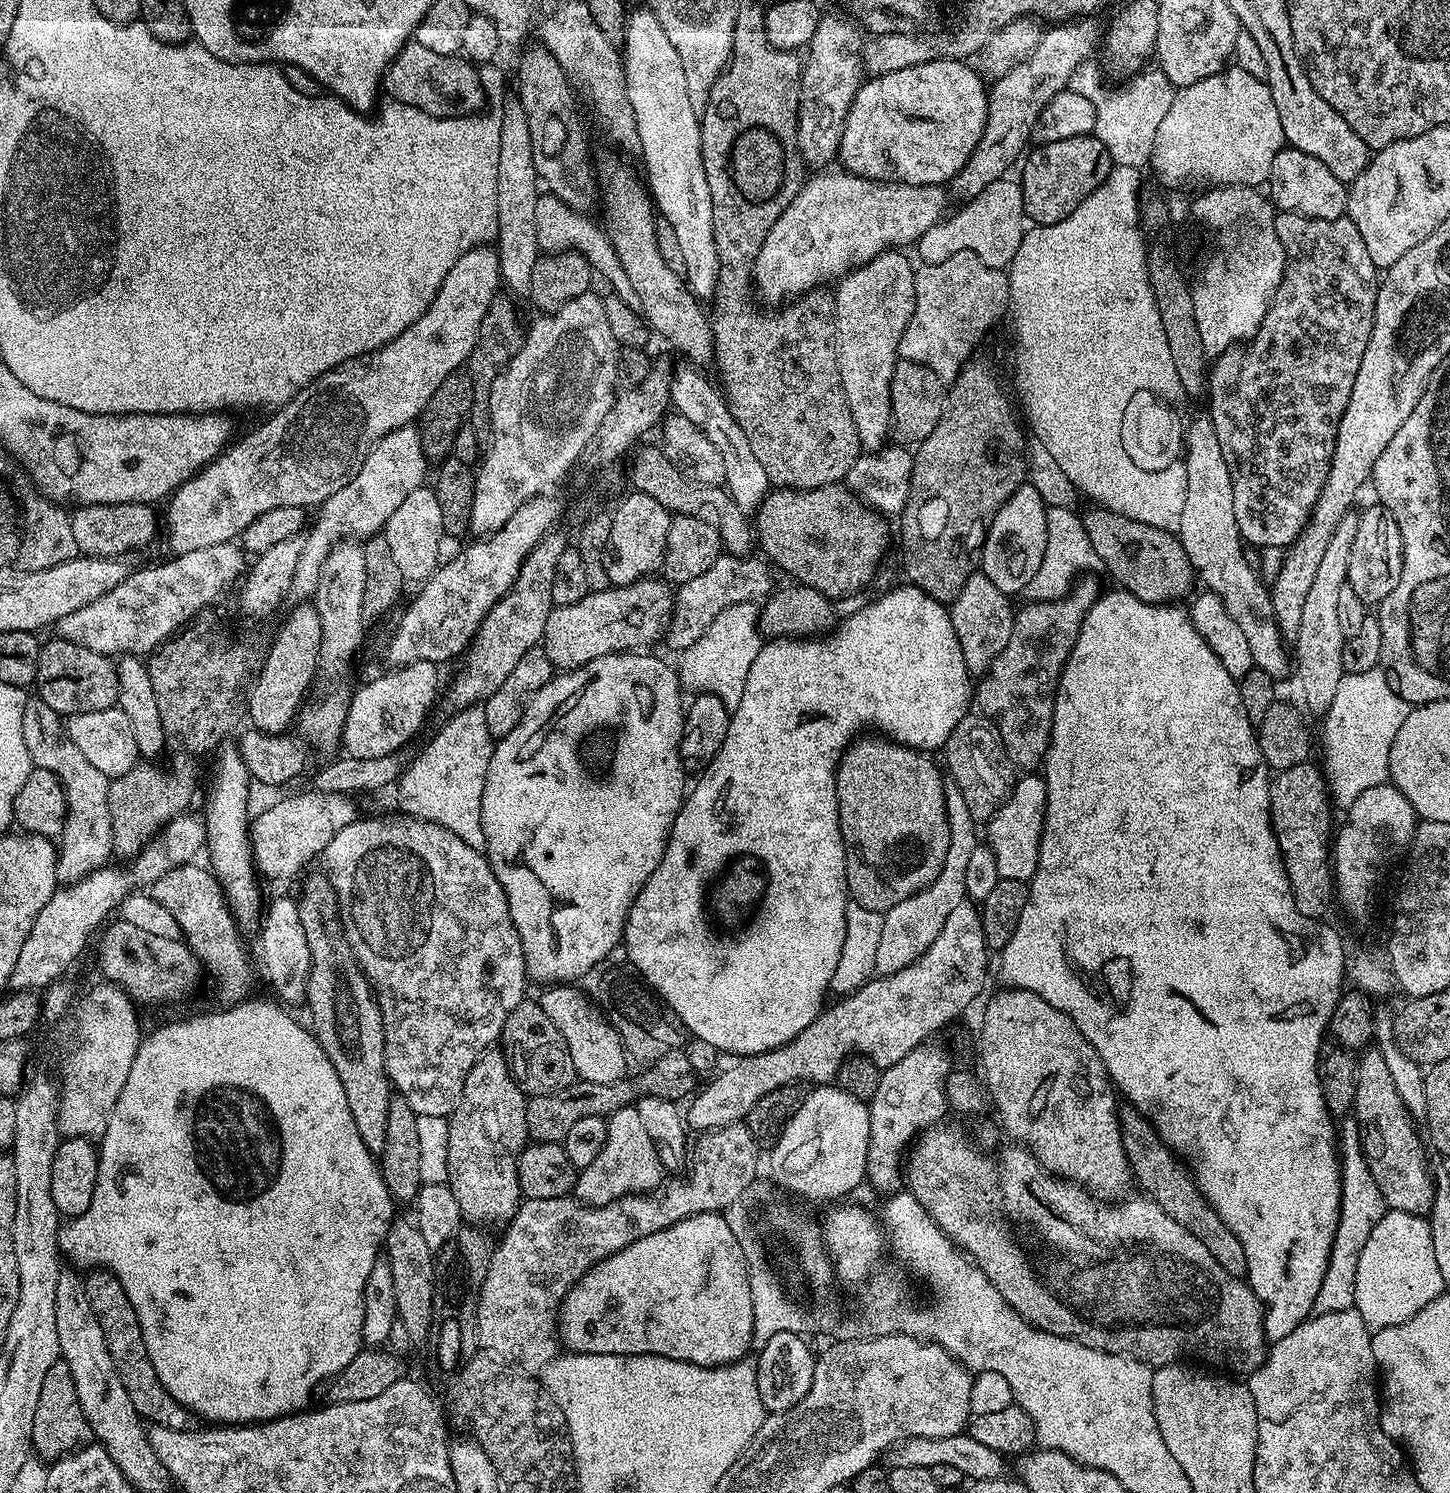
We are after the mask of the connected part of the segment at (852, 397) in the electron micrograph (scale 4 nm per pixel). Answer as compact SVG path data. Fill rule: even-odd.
M885 250L870 262L853 268L840 277L834 288L836 302L836 357L840 367L842 390L854 418L861 445L869 453L879 452L890 440L892 407L890 406L890 382L898 363L900 339L916 309L916 272L900 250Z

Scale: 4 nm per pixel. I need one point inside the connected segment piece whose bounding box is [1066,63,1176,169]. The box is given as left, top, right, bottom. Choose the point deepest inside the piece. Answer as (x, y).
(1126, 119)

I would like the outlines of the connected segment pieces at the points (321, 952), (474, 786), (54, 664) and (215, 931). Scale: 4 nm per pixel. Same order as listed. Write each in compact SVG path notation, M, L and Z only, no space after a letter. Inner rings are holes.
M317 870L306 876L303 877L304 889L298 895L298 903L302 930L306 930L306 942L312 955L306 997L308 1012L312 1015L310 1028L322 1050L326 1050L326 1058L334 1062L338 1078L342 1078L342 1090L346 1090L346 1102L350 1102L350 1114L354 1114L354 1126L358 1126L362 1142L366 1142L372 1153L379 1154L386 1142L386 1118L394 1095L384 1061L382 1014L376 996L344 937L334 886L323 871Z
M483 707L457 711L436 732L436 737L414 756L398 781L399 811L417 820L428 820L442 826L471 848L483 849L486 834L482 830L482 790L486 786L486 770L490 766L494 738L486 727Z
M60 637L41 645L34 688L38 690L37 697L62 718L113 708L120 693L115 661L111 657Z
M193 862L191 864L183 864L178 866L174 870L170 870L166 874L162 874L162 878L158 878L153 884L150 885L150 895L152 899L157 900L162 906L166 906L166 910L170 910L170 914L176 920L176 927L182 933L183 939L186 941L189 948L192 949L192 953L197 958L197 961L206 969L206 972L209 972L210 975L216 979L216 992L221 996L225 1001L225 1005L233 1006L240 1003L241 1000L249 999L253 995L252 992L252 983L255 982L256 976L252 973L252 962L254 966L254 960L248 957L248 948L244 945L244 940L240 935L242 935L242 929L240 925L236 923L235 918L232 916L231 910L228 908L227 898L224 896L224 889L221 888L221 884L215 875L207 867L199 868L199 863Z

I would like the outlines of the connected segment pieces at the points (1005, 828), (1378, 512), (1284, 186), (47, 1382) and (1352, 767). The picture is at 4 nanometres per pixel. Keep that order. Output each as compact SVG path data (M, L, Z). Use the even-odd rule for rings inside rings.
M1024 774L1015 781L1012 792L1004 800L1003 806L987 821L987 847L992 849L994 862L1002 880L1031 881L1036 872L1040 857L1040 839L1044 829L1044 815L1046 814L1046 798L1048 784L1043 775Z
M1376 502L1373 505L1373 508L1359 513L1358 534L1354 534L1354 546L1350 550L1348 567L1347 587L1352 588L1366 606L1379 605L1380 601L1386 598L1386 594L1390 594L1390 590L1398 586L1404 561L1404 547L1398 522L1383 504Z
M1291 146L1281 148L1274 158L1266 188L1273 205L1281 212L1293 212L1315 220L1333 220L1345 215L1348 210L1345 181L1334 178L1334 173L1327 166L1322 166L1318 158L1311 154L1302 154L1302 150Z
M56 1360L42 1382L42 1394L38 1394L38 1410L34 1410L34 1430L32 1431L32 1452L40 1460L51 1462L69 1456L77 1448L83 1448L93 1439L90 1422L82 1414L78 1390L74 1390L74 1378L70 1366L64 1360Z
M1383 669L1345 673L1325 712L1322 748L1331 801L1340 810L1354 804L1359 794L1387 781L1390 746L1408 717L1410 706L1390 686Z

